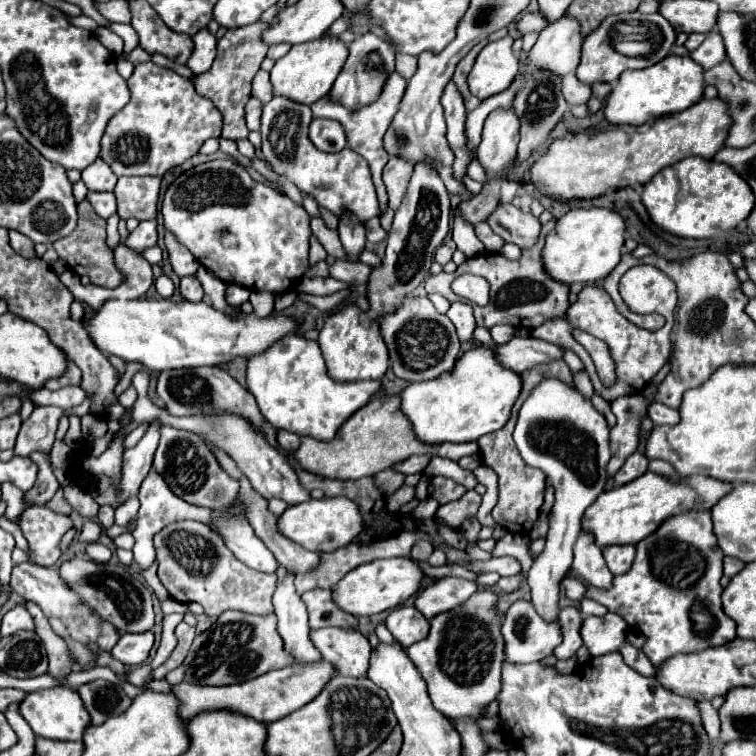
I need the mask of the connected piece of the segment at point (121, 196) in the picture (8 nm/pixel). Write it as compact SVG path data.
M141 176L141 178L119 178L115 186L117 196L117 214L137 220L151 220L157 216L161 178L157 176Z

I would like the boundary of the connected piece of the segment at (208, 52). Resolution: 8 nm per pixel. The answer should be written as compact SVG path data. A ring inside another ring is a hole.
M203 28L201 32L197 32L197 36L193 36L193 44L195 44L195 48L193 48L193 52L191 52L185 66L195 76L199 76L199 74L203 74L203 72L207 72L211 68L211 64L215 60L215 44L217 44L217 40L215 40L213 34L209 34L207 28Z

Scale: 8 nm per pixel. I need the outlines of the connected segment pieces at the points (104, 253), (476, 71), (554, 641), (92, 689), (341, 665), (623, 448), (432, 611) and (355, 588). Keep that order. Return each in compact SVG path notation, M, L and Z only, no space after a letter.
M83 200L79 206L77 206L77 212L79 212L79 226L65 238L57 240L53 244L53 248L57 250L57 254L67 262L67 266L83 276L87 274L91 278L93 284L97 286L103 286L103 288L117 288L121 282L123 282L123 274L121 270L115 266L115 260L113 260L113 254L111 250L107 250L107 244L105 244L105 220L99 218L91 204L87 200Z
M505 36L501 40L489 42L477 56L475 66L467 78L469 90L479 100L495 96L511 86L519 72L515 66L515 54L511 50L513 38Z
M517 600L509 606L507 614L505 614L505 622L503 622L503 636L505 636L505 658L509 662L519 662L519 664L527 664L527 662L537 662L543 660L547 656L553 654L553 650L561 644L563 640L563 632L561 632L561 624L559 620L547 622L543 620L533 602L529 600Z
M95 680L79 686L81 700L91 714L91 724L103 724L111 716L123 714L131 706L131 698L119 684Z
M345 628L311 630L313 644L323 654L323 660L331 662L335 674L367 678L371 644L361 632L349 632Z
M641 394L621 396L611 402L617 424L611 428L611 452L613 458L607 464L607 476L613 476L625 460L637 450L639 444L639 420L645 416L645 398Z
M441 578L433 586L425 588L417 600L415 608L421 610L427 620L433 620L441 612L449 612L453 608L463 606L477 592L477 584L465 578Z
M383 558L373 560L367 564L361 564L359 568L353 568L345 580L339 580L333 588L333 600L337 600L337 606L353 616L373 616L383 610L393 610L407 602L419 588L421 580L425 578L421 566L413 558Z

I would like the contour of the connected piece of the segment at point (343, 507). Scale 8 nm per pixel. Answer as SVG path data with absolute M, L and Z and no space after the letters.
M333 498L333 500L309 500L305 504L289 506L279 518L277 518L277 530L281 536L293 540L295 544L313 550L313 552L333 552L337 548L343 548L353 542L357 532L361 532L361 512L357 504L345 498Z

